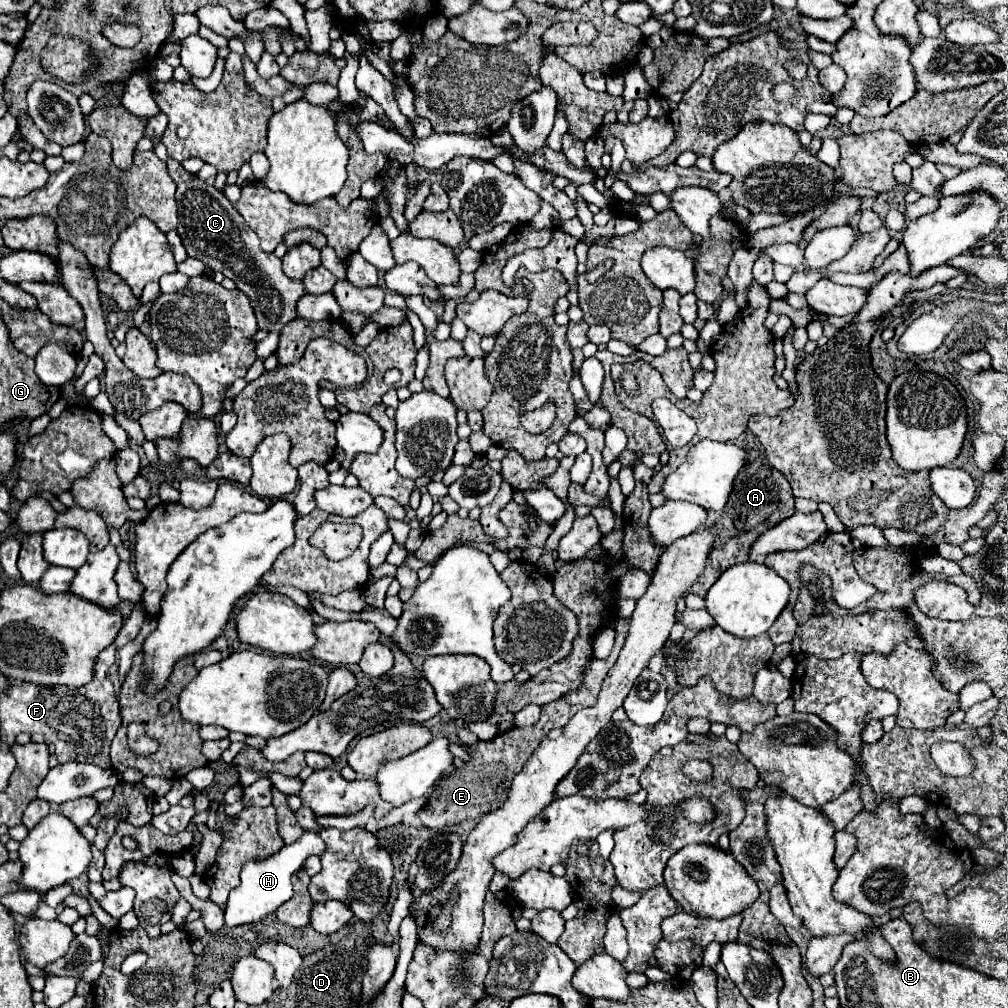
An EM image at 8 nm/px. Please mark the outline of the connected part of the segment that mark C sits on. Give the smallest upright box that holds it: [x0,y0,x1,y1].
[167,160,305,332]

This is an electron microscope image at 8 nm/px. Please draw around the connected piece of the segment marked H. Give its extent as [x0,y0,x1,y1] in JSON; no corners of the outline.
[225,832,323,926]

